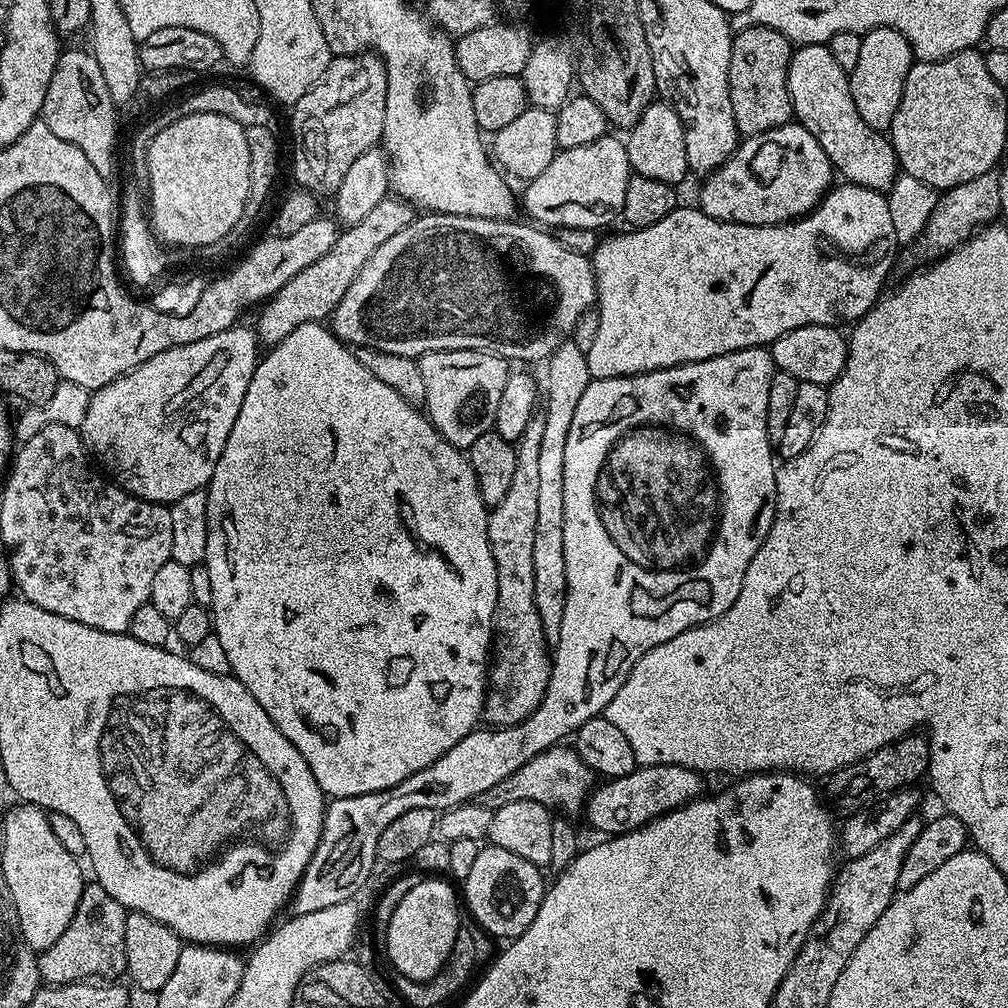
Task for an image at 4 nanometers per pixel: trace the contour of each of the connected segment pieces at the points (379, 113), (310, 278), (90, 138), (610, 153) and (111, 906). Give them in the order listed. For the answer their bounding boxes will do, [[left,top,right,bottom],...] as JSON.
[[291,51,386,197],[254,198,414,346],[42,51,118,178],[522,134,633,230],[39,882,128,985]]

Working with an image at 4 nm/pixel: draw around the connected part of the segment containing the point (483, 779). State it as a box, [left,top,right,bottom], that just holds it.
[290,347,777,916]

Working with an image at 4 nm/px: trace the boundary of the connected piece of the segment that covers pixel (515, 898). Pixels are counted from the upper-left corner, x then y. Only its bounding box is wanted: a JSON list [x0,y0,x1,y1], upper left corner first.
[462,847,546,938]

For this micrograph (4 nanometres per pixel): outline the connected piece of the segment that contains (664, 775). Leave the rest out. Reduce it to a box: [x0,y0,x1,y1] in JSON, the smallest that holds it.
[586,764,705,836]

